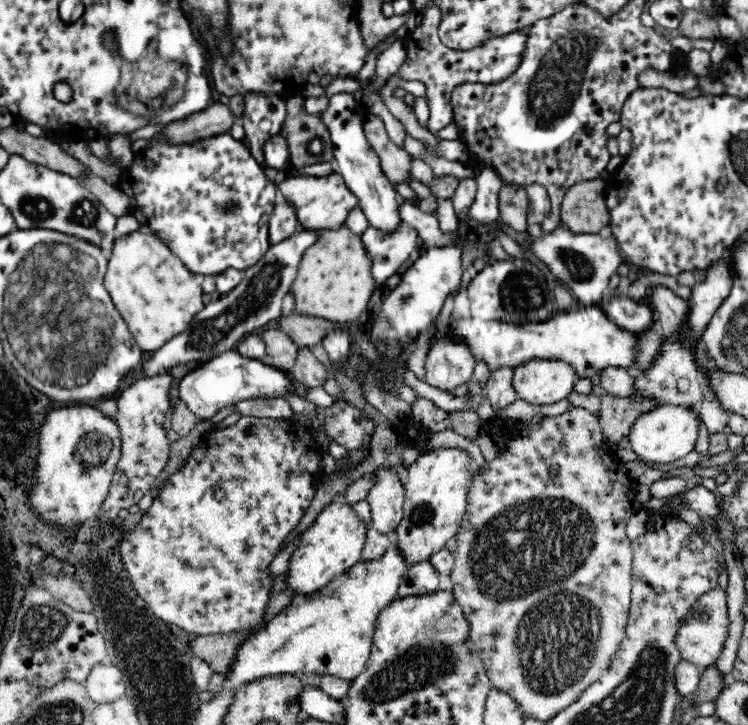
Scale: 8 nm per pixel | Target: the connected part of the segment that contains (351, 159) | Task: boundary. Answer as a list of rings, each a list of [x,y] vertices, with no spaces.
[[[340,93],[329,99],[328,108],[320,114],[320,119],[330,133],[336,172],[342,177],[346,187],[358,197],[358,204],[370,226],[384,233],[398,232],[399,224],[402,223],[398,214],[399,196],[395,186],[382,171],[380,159],[364,135],[363,107],[353,94]]]

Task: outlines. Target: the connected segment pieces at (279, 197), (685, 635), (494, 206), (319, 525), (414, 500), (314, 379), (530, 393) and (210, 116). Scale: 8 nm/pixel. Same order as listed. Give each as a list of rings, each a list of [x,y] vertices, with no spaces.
[[[280,189],[276,191],[273,215],[270,216],[268,222],[268,241],[270,241],[270,245],[275,245],[277,242],[288,238],[299,229],[296,209],[294,209],[292,202],[280,193]]]
[[[720,588],[713,589],[706,595],[698,598],[688,610],[688,616],[678,625],[676,634],[676,647],[683,660],[701,668],[715,664],[724,648],[728,638],[731,620],[727,609],[727,595]]]
[[[474,165],[472,169],[472,175],[477,181],[477,193],[474,202],[468,208],[468,216],[472,220],[493,226],[495,222],[500,222],[498,192],[500,192],[503,181],[492,166]]]
[[[338,499],[326,505],[312,526],[300,534],[301,543],[293,553],[288,570],[286,570],[289,588],[295,593],[293,596],[314,596],[320,588],[328,586],[338,576],[344,576],[344,571],[363,561],[361,555],[365,546],[368,527],[369,524],[363,522],[348,503]]]
[[[422,446],[422,454],[413,462],[408,469],[408,481],[403,484],[405,488],[405,501],[403,504],[403,517],[400,525],[393,533],[393,540],[398,551],[402,553],[404,561],[412,567],[417,563],[431,560],[433,555],[441,552],[454,536],[458,535],[467,507],[467,494],[475,463],[468,453],[459,447],[440,447],[435,451],[426,453]]]
[[[310,348],[299,349],[294,366],[287,373],[298,387],[305,390],[322,386],[328,380],[326,366],[314,357]]]
[[[527,360],[513,372],[516,396],[532,404],[554,404],[566,398],[578,379],[574,367],[562,360]]]
[[[217,102],[188,119],[168,123],[151,139],[161,138],[170,144],[191,144],[202,138],[229,132],[235,119],[229,106]]]

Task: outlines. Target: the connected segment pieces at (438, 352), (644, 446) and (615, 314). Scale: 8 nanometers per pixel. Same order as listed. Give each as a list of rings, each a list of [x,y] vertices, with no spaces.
[[[442,337],[431,346],[425,360],[425,381],[430,386],[453,391],[472,379],[479,362],[466,344],[454,337]]]
[[[664,404],[653,410],[642,413],[631,426],[627,436],[631,449],[639,460],[668,464],[688,456],[694,450],[698,438],[698,419],[690,410],[690,406],[674,406]]]
[[[607,295],[599,302],[599,305],[609,320],[614,321],[618,327],[633,333],[646,330],[650,324],[657,321],[648,304],[628,297]]]

